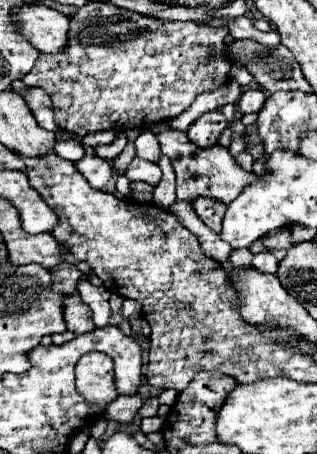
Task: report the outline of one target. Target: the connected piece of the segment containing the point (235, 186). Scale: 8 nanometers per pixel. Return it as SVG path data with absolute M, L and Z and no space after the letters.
M163 122L161 126L153 126L153 132L161 144L161 152L171 160L173 170L177 174L177 198L179 200L191 202L193 198L209 196L209 198L229 204L233 198L239 196L241 190L245 190L249 184L259 180L257 174L245 172L229 154L229 150L219 144L211 148L199 148L187 138L185 132L173 130L167 122Z

